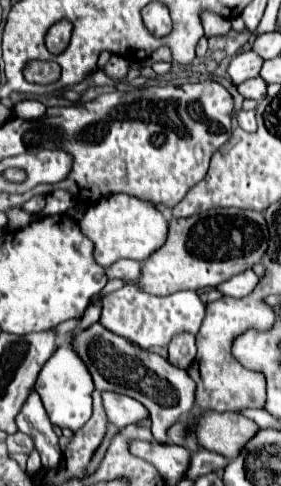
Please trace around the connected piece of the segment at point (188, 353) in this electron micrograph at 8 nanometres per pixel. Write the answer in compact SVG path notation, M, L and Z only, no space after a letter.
M181 332L169 342L169 362L179 368L187 368L195 360L195 352L195 334L191 332Z

